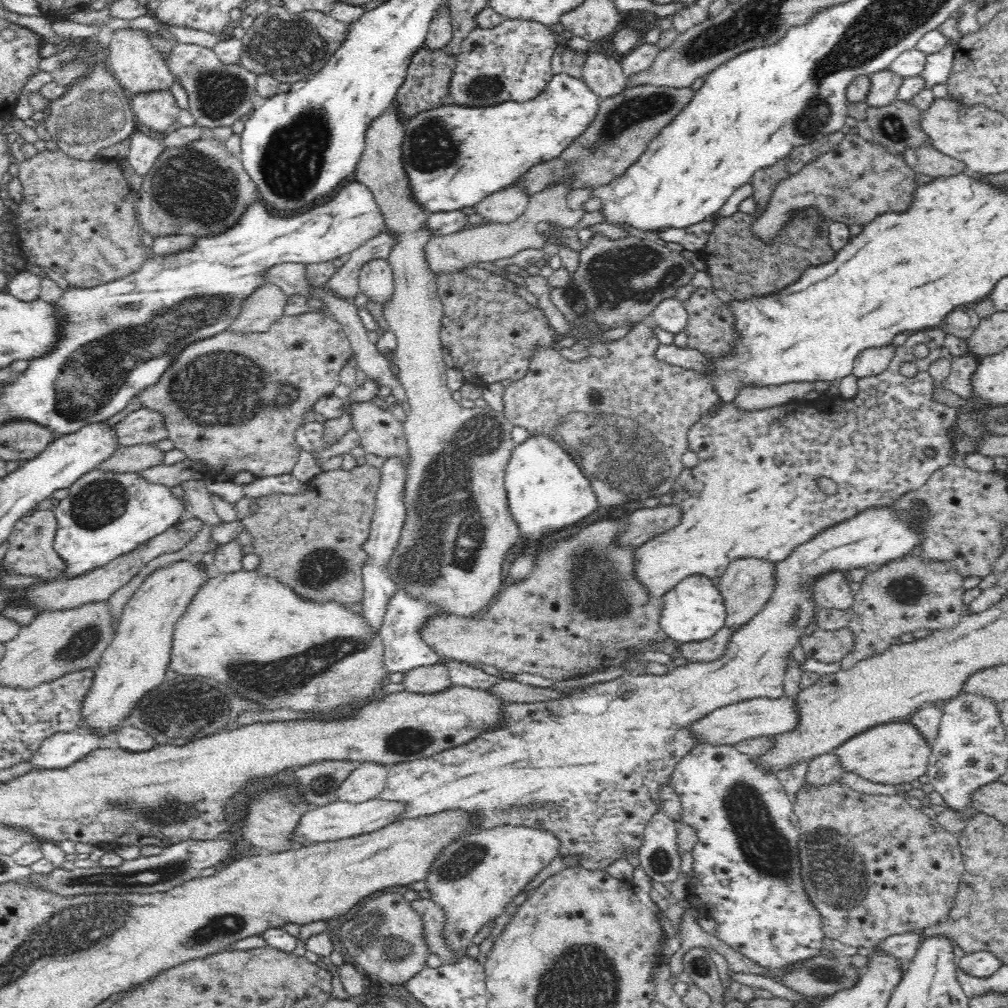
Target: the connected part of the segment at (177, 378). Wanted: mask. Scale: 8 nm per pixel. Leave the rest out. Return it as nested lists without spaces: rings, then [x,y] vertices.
[[[309,310],[307,313],[299,315],[284,315],[280,317],[271,327],[264,332],[232,332],[226,330],[218,333],[210,338],[200,339],[189,344],[178,355],[178,358],[166,369],[166,372],[160,377],[156,386],[146,388],[146,392],[140,392],[137,395],[138,400],[142,402],[146,408],[157,410],[163,414],[165,425],[167,428],[167,438],[174,442],[175,448],[184,450],[188,454],[190,460],[199,460],[208,468],[210,476],[218,474],[230,476],[242,470],[248,470],[252,474],[259,477],[264,476],[280,476],[285,473],[291,473],[292,468],[298,462],[300,454],[300,445],[296,442],[294,434],[298,426],[302,426],[306,420],[306,412],[314,408],[314,403],[323,396],[330,396],[334,389],[341,384],[340,371],[345,365],[347,358],[353,353],[351,344],[346,333],[343,331],[342,325],[334,320],[329,313],[317,312]]]

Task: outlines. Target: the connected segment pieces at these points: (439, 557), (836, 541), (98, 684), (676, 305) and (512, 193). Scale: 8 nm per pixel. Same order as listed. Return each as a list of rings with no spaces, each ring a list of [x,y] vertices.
[[[390,106],[382,116],[378,119],[372,120],[372,123],[366,128],[365,132],[365,150],[362,157],[358,161],[358,164],[354,170],[354,180],[366,185],[367,188],[372,190],[372,195],[376,196],[376,202],[380,206],[380,210],[385,220],[385,228],[387,232],[395,234],[397,236],[398,244],[394,248],[393,252],[390,252],[390,256],[387,259],[389,265],[393,270],[394,276],[394,296],[385,304],[383,308],[383,316],[388,321],[389,330],[397,336],[397,347],[394,351],[395,360],[398,365],[399,381],[402,387],[405,389],[407,400],[405,403],[406,407],[406,419],[403,422],[403,429],[406,433],[406,440],[410,451],[411,459],[405,468],[405,499],[404,504],[407,508],[406,520],[404,528],[401,530],[400,540],[398,546],[395,548],[393,557],[389,562],[389,572],[393,581],[397,584],[397,589],[406,589],[406,592],[412,594],[412,597],[420,597],[420,599],[426,599],[430,603],[434,603],[438,609],[444,609],[449,615],[457,615],[464,617],[474,617],[484,611],[497,596],[497,593],[505,585],[506,581],[503,576],[502,562],[505,562],[507,550],[510,550],[518,538],[522,538],[520,531],[518,530],[518,523],[515,522],[514,517],[511,515],[509,502],[507,499],[507,490],[505,489],[505,468],[509,463],[511,452],[515,447],[515,443],[512,440],[512,428],[514,425],[509,422],[506,415],[502,412],[496,412],[491,407],[473,407],[465,408],[460,406],[458,401],[452,397],[452,391],[448,389],[447,383],[447,370],[446,363],[442,359],[442,347],[441,343],[441,320],[444,314],[443,304],[441,303],[437,284],[436,276],[430,271],[428,263],[425,258],[425,245],[430,240],[430,233],[424,229],[426,224],[426,218],[428,213],[412,199],[412,193],[410,193],[409,181],[405,172],[405,168],[402,164],[403,156],[403,144],[405,143],[406,126],[399,120],[396,106]]]
[[[882,507],[879,509],[866,509],[864,512],[858,513],[855,517],[842,521],[840,524],[834,525],[832,528],[826,529],[818,533],[812,540],[806,541],[804,544],[798,545],[783,561],[776,563],[775,578],[777,578],[776,590],[772,593],[772,598],[766,602],[763,610],[758,612],[752,620],[744,623],[742,628],[732,636],[728,652],[724,658],[712,662],[691,662],[688,666],[673,667],[673,670],[666,675],[653,675],[646,673],[645,675],[636,675],[625,673],[624,675],[607,682],[590,684],[588,686],[579,687],[564,693],[560,698],[554,698],[548,701],[539,703],[504,703],[500,708],[503,720],[495,725],[492,729],[486,730],[482,735],[462,744],[454,746],[454,748],[446,749],[442,752],[437,752],[431,757],[411,760],[410,762],[398,762],[388,767],[389,772],[385,787],[377,797],[386,801],[396,801],[404,805],[404,812],[398,814],[394,818],[394,822],[415,819],[418,817],[430,816],[441,813],[442,811],[464,811],[470,815],[472,826],[468,830],[476,832],[478,830],[488,830],[499,826],[516,825],[516,827],[528,827],[534,829],[546,829],[552,835],[558,837],[560,848],[558,848],[558,857],[565,859],[574,859],[574,865],[580,866],[586,870],[602,870],[607,872],[607,868],[616,860],[627,859],[628,855],[638,855],[639,848],[643,843],[643,834],[649,820],[658,812],[662,811],[661,796],[659,792],[662,787],[670,783],[671,774],[674,766],[678,764],[678,760],[682,760],[682,756],[688,754],[699,742],[699,739],[694,739],[694,733],[690,726],[694,722],[698,722],[703,716],[709,715],[713,710],[728,706],[729,704],[741,703],[745,700],[755,698],[780,698],[784,696],[784,673],[787,671],[787,665],[791,652],[798,644],[798,641],[804,636],[804,630],[809,625],[813,612],[819,609],[818,605],[813,601],[813,592],[811,591],[812,578],[832,572],[832,570],[842,570],[848,573],[852,568],[862,568],[862,566],[871,569],[885,565],[889,561],[903,558],[906,554],[913,550],[913,547],[918,545],[920,537],[918,533],[914,533],[910,529],[912,522],[912,513],[904,513],[903,517],[896,515],[890,507]]]
[[[181,560],[151,572],[124,606],[114,638],[102,654],[101,662],[93,670],[92,686],[88,688],[88,694],[82,700],[82,706],[80,706],[80,715],[83,718],[82,728],[91,730],[100,738],[111,733],[116,734],[124,727],[124,722],[128,720],[134,707],[142,698],[166,680],[166,672],[170,669],[172,660],[174,628],[178,620],[186,614],[202,584],[208,580],[208,574],[198,565],[192,561]]]
[[[674,296],[665,298],[660,304],[658,304],[658,306],[652,311],[650,322],[675,336],[686,330],[687,320],[688,315],[683,302],[679,301]]]
[[[514,185],[489,194],[475,206],[476,212],[488,223],[506,224],[524,214],[531,196],[524,187]]]

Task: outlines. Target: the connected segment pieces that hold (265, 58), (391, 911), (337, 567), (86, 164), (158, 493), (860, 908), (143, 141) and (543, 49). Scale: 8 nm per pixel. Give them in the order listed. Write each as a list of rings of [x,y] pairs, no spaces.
[[[283,6],[270,7],[266,12],[259,14],[252,25],[245,30],[242,37],[242,55],[237,64],[242,64],[248,71],[258,75],[270,75],[273,79],[288,84],[294,84],[308,75],[317,73],[328,59],[342,46],[346,38],[346,28],[348,24],[336,20],[327,13],[320,11],[304,11],[292,14]]]
[[[378,891],[378,896],[361,900],[362,904],[352,908],[352,914],[339,931],[347,960],[360,964],[367,976],[378,978],[383,985],[409,981],[425,969],[427,956],[432,956],[422,941],[422,919],[402,895],[403,892]]]
[[[369,464],[351,471],[328,471],[317,475],[297,495],[282,493],[258,497],[257,513],[241,520],[253,536],[253,553],[261,556],[257,571],[278,578],[300,596],[314,602],[338,600],[354,605],[361,601],[364,594],[361,569],[368,555],[360,544],[352,544],[352,536],[370,534],[376,495],[368,496],[366,490],[356,488],[370,484],[370,478],[366,478],[370,476],[368,470],[372,470]]]
[[[42,152],[34,158],[18,163],[18,178],[24,187],[20,208],[16,212],[18,234],[22,238],[21,254],[26,263],[44,266],[60,273],[72,287],[94,288],[110,280],[118,280],[135,273],[146,260],[147,248],[143,245],[143,231],[134,216],[104,214],[106,202],[120,204],[124,194],[132,194],[117,161],[96,162],[68,157],[64,152]]]
[[[99,468],[86,472],[69,488],[66,498],[49,505],[57,518],[54,548],[67,564],[66,578],[103,567],[187,517],[187,500],[176,497],[171,487],[148,482],[138,472],[112,472]]]
[[[841,779],[832,782],[832,784],[822,784],[820,786],[809,786],[805,781],[800,786],[800,790],[796,792],[793,800],[794,814],[798,817],[798,826],[801,828],[800,836],[800,857],[802,866],[803,885],[814,903],[814,906],[821,914],[822,930],[826,938],[837,940],[843,945],[849,947],[864,947],[871,949],[880,944],[885,938],[904,934],[914,928],[933,926],[946,916],[954,905],[954,897],[956,896],[958,884],[965,873],[963,865],[963,854],[959,845],[959,835],[946,831],[936,819],[932,819],[922,813],[921,810],[912,808],[899,795],[870,795],[865,792],[855,791]]]
[[[147,131],[132,134],[127,140],[127,145],[130,149],[128,160],[134,171],[142,178],[148,176],[154,163],[165,151],[158,136]]]
[[[506,19],[494,28],[476,28],[470,31],[463,39],[461,53],[457,56],[447,101],[466,107],[490,106],[490,104],[500,104],[506,100],[520,103],[532,100],[544,92],[550,80],[553,79],[551,58],[559,42],[559,37],[549,26],[529,20]]]

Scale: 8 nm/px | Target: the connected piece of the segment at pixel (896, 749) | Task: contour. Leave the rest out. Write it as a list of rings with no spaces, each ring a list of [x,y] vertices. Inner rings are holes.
[[[896,721],[866,729],[865,732],[835,748],[833,753],[838,755],[839,762],[846,772],[856,772],[862,778],[878,784],[896,786],[914,782],[920,776],[927,774],[929,758],[933,751],[931,744],[932,742],[928,742],[911,723]]]

